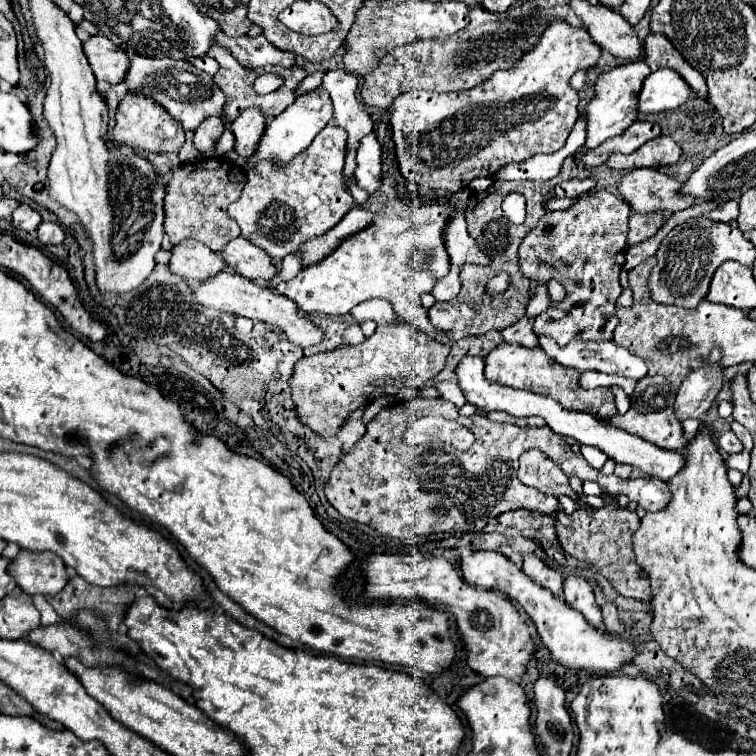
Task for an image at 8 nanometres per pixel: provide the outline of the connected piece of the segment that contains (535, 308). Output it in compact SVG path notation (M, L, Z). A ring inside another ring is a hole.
M540 287L536 291L536 297L530 299L530 305L526 307L526 317L534 317L534 315L540 315L542 311L548 309L548 291L546 287Z

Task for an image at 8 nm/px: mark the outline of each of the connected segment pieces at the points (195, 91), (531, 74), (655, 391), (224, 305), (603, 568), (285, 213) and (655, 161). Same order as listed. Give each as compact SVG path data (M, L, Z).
M134 55L130 59L128 75L124 77L126 91L140 91L140 95L148 95L156 103L160 103L174 119L182 121L184 129L196 129L206 117L222 115L222 105L226 103L224 93L214 85L212 77L204 71L198 71L188 61L176 59L152 59Z
M554 21L538 41L538 45L518 61L516 67L496 71L486 83L452 93L408 91L400 95L390 109L392 139L402 175L418 189L434 189L438 193L456 193L466 189L476 177L492 177L502 165L526 161L536 153L556 153L564 147L574 121L578 119L578 91L570 87L570 77L578 69L598 63L602 49L590 39L584 27L574 29L564 21Z
M644 377L636 383L636 389L630 397L630 409L624 415L612 415L606 421L614 427L620 427L636 437L642 437L644 441L654 443L656 447L670 449L670 451L684 451L686 439L682 435L682 425L674 417L674 397L676 391L670 387L670 383L664 377Z
M220 271L220 275L214 275L212 279L206 279L204 283L192 285L192 295L200 305L206 307L214 307L218 311L228 311L228 313L236 313L254 321L264 321L268 323L272 329L280 329L284 333L284 337L300 347L310 347L322 341L322 331L310 323L310 319L306 319L304 313L300 313L300 309L296 307L296 303L292 303L290 299L284 299L280 293L268 289L268 287L258 287L254 281L244 279L242 275L236 275L234 271Z
M580 501L580 509L572 515L566 515L562 509L556 511L556 535L566 553L576 557L578 561L596 565L598 571L612 583L612 587L624 595L638 601L648 601L652 597L650 583L646 575L640 571L640 567L634 561L632 551L632 535L634 529L640 525L640 519L634 511L618 509L616 503L604 505L602 509L596 509L592 515L584 511L586 503Z
M328 123L320 135L312 141L312 145L302 151L288 167L276 169L272 163L262 163L256 167L256 171L248 173L248 181L244 185L244 191L238 201L234 201L228 207L228 215L240 225L242 237L248 239L252 245L264 249L272 259L282 259L284 255L296 251L302 243L322 237L328 233L336 223L342 221L342 217L352 209L354 199L344 189L344 147L346 147L346 133L334 123Z
M660 135L648 143L644 143L644 147L636 149L630 155L622 155L622 153L614 153L606 165L612 169L636 169L636 167L662 167L662 165L674 165L680 159L680 147L678 143L668 137L668 135Z

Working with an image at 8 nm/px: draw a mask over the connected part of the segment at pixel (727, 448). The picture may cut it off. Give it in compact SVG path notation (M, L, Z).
M732 431L722 433L722 435L718 437L718 445L720 445L722 453L726 453L726 455L740 451L740 441L738 441L738 437L736 437Z

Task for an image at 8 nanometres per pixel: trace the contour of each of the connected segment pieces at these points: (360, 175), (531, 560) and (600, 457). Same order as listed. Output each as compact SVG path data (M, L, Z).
M370 133L360 141L358 155L356 155L356 171L354 177L358 187L364 189L368 195L374 195L382 185L382 167L380 167L380 143L376 135Z
M526 555L524 557L524 573L534 581L534 583L540 583L542 587L546 587L548 591L552 591L552 595L560 595L562 593L562 573L560 571L554 571L550 569L548 565L544 565L540 559L532 557L532 555Z
M582 447L582 455L584 455L584 459L590 463L590 467L594 467L594 469L602 469L602 465L606 463L606 455L604 455L604 451L600 451L598 447Z

